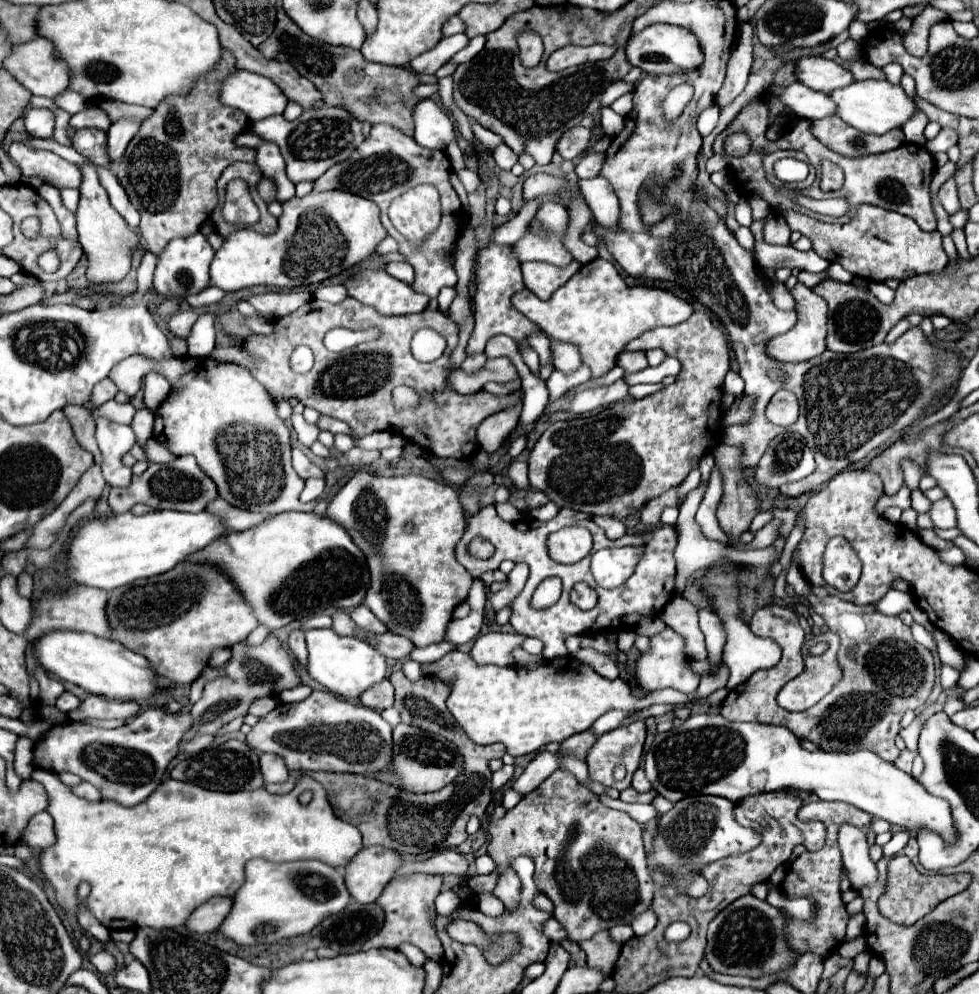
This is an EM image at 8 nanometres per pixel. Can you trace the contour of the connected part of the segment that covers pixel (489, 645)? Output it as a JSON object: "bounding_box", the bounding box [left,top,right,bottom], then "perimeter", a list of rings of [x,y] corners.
{"bounding_box":[471,634,525,664],"perimeter":[[[507,634],[505,640],[497,640],[497,636],[493,636],[493,642],[475,642],[471,656],[473,660],[477,660],[477,664],[497,664],[497,662],[513,662],[513,654],[511,650],[521,646],[521,642],[525,640],[525,636],[519,634]]]}

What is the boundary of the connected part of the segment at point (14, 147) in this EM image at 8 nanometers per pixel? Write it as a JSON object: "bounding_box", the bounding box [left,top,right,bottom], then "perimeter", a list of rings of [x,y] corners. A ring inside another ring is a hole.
{"bounding_box":[9,142,83,188],"perimeter":[[[13,142],[9,148],[11,160],[21,168],[23,176],[37,176],[57,188],[79,188],[83,174],[77,164],[71,164],[47,150],[33,150],[27,144]]]}

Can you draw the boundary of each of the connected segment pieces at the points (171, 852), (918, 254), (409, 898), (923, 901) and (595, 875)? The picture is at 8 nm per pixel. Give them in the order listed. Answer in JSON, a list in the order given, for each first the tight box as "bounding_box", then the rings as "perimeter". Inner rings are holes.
[{"bounding_box":[33,770,363,928],"perimeter":[[[35,770],[33,780],[41,782],[49,794],[47,812],[55,820],[57,844],[45,848],[39,862],[41,872],[57,892],[59,906],[77,914],[79,904],[75,898],[77,884],[91,884],[91,898],[87,900],[93,916],[107,928],[181,928],[189,914],[213,896],[233,896],[245,882],[245,864],[253,858],[265,858],[269,862],[291,862],[291,860],[321,860],[333,868],[347,866],[351,858],[363,848],[361,832],[335,816],[325,788],[303,776],[289,794],[269,794],[265,788],[253,792],[213,792],[189,782],[165,780],[159,788],[137,806],[121,806],[117,802],[101,800],[87,802],[77,798],[69,786],[65,786],[57,774]],[[309,790],[313,800],[301,804],[299,796]]]},{"bounding_box":[785,204,949,280],"perimeter":[[[859,204],[857,214],[847,224],[825,224],[793,210],[785,212],[785,220],[791,230],[799,230],[811,240],[813,250],[821,258],[829,262],[839,262],[855,276],[867,280],[907,280],[915,274],[941,272],[949,262],[941,244],[941,234],[937,230],[925,232],[909,216],[889,212],[871,204]]]},{"bounding_box":[363,874,443,960],"perimeter":[[[407,874],[393,878],[387,886],[385,892],[379,896],[377,904],[383,906],[385,910],[385,924],[377,932],[375,938],[367,940],[363,944],[363,950],[369,948],[397,948],[403,942],[415,944],[427,958],[431,960],[441,960],[443,958],[443,946],[437,938],[435,932],[435,896],[441,892],[441,882],[443,876],[433,876],[433,874]]]},{"bounding_box":[877,856,957,926],"perimeter":[[[895,856],[889,864],[891,864],[891,874],[887,872],[887,890],[883,892],[883,896],[877,904],[879,904],[879,912],[885,918],[895,920],[895,924],[903,924],[903,926],[915,924],[919,918],[929,914],[941,900],[945,900],[953,894],[953,890],[947,886],[947,882],[955,880],[957,876],[921,874],[907,856]]]},{"bounding_box":[467,770,655,942],"perimeter":[[[557,770],[557,772],[553,772],[539,788],[535,788],[535,792],[523,796],[523,800],[521,800],[513,810],[509,810],[505,818],[501,818],[501,820],[491,820],[491,824],[489,824],[489,834],[491,834],[491,840],[489,840],[487,852],[489,852],[489,856],[495,860],[497,868],[486,877],[485,875],[475,875],[471,877],[471,880],[467,882],[469,888],[471,888],[473,892],[477,892],[477,894],[492,893],[497,884],[497,880],[499,880],[499,876],[501,876],[501,872],[507,870],[507,868],[511,868],[511,862],[513,862],[517,856],[529,856],[529,858],[535,862],[535,884],[539,886],[539,890],[541,890],[543,894],[551,896],[551,902],[553,902],[553,906],[555,906],[553,916],[561,922],[561,926],[563,926],[563,928],[567,930],[567,934],[569,934],[569,940],[573,940],[573,942],[587,940],[587,938],[591,938],[593,934],[597,934],[597,932],[601,932],[601,930],[613,928],[615,924],[631,924],[631,920],[633,920],[637,914],[641,914],[643,910],[647,910],[647,908],[651,906],[653,892],[655,892],[655,884],[653,884],[653,880],[651,880],[649,866],[647,866],[647,856],[645,856],[645,850],[643,850],[643,830],[641,830],[641,824],[635,822],[627,812],[621,812],[621,810],[613,810],[613,808],[603,806],[603,804],[599,802],[599,798],[597,798],[591,790],[587,790],[585,786],[581,786],[581,784],[577,782],[577,778],[575,778],[569,770]]]}]

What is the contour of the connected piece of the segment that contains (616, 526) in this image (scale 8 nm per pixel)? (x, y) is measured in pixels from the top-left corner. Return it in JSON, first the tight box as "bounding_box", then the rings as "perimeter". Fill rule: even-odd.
{"bounding_box":[593,516,627,538],"perimeter":[[[595,516],[593,518],[603,530],[605,530],[605,534],[607,534],[607,538],[621,538],[625,532],[627,532],[627,528],[625,528],[625,524],[621,522],[621,520],[617,520],[617,518],[609,518],[609,516]]]}

